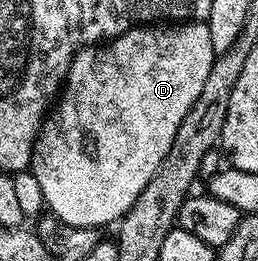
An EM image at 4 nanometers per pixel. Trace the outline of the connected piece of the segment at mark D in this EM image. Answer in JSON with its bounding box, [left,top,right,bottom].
[31,22,216,229]

